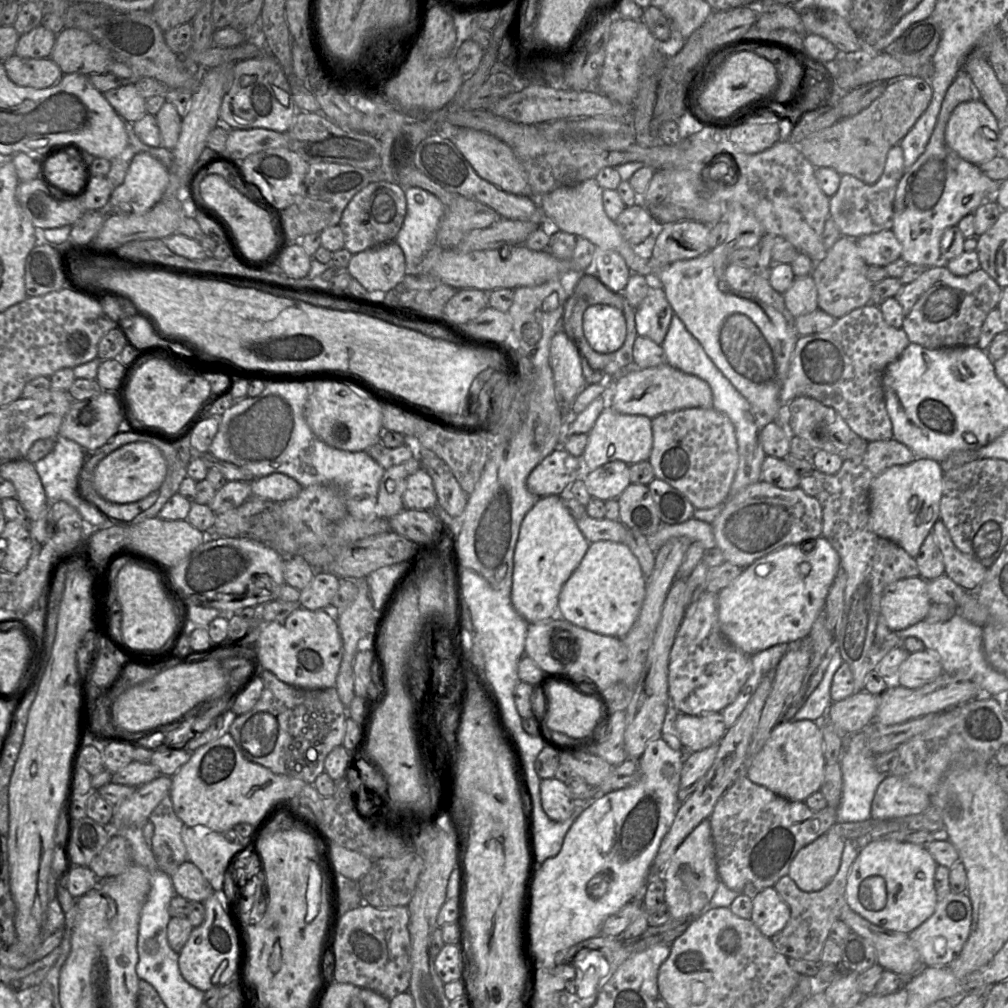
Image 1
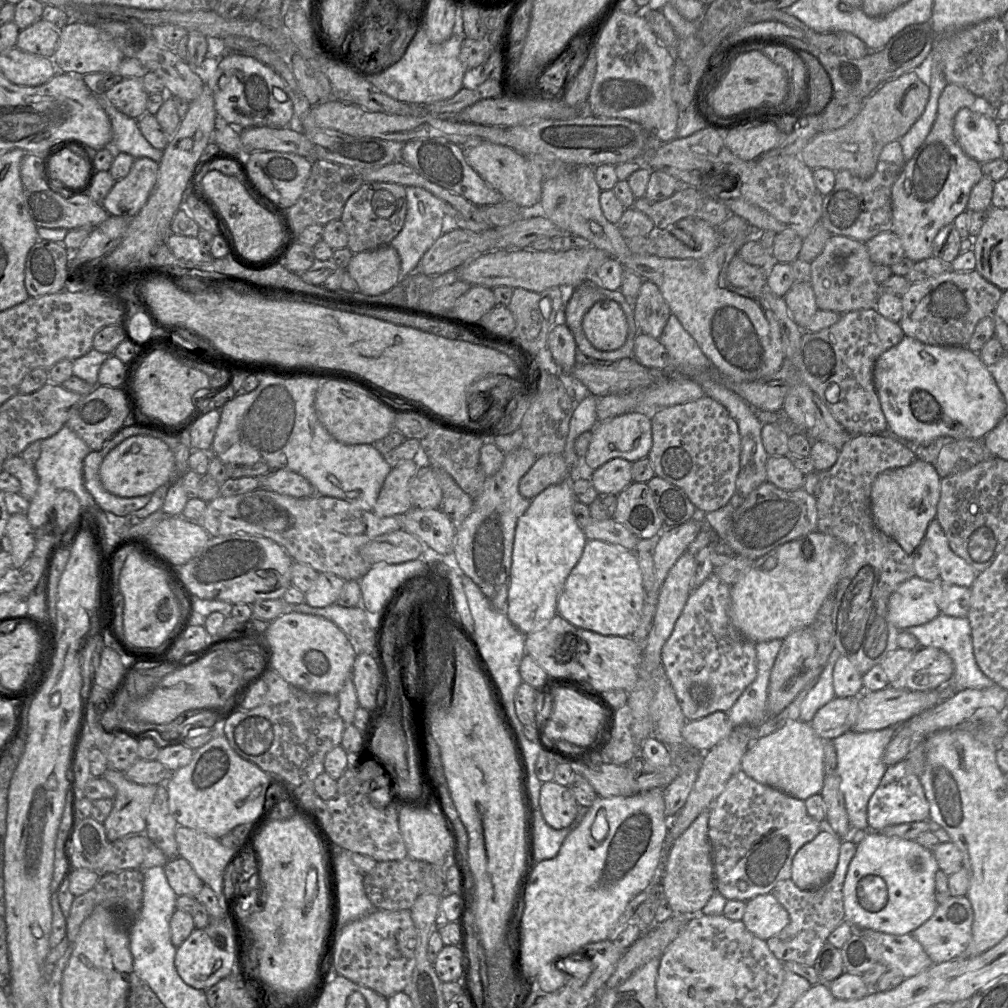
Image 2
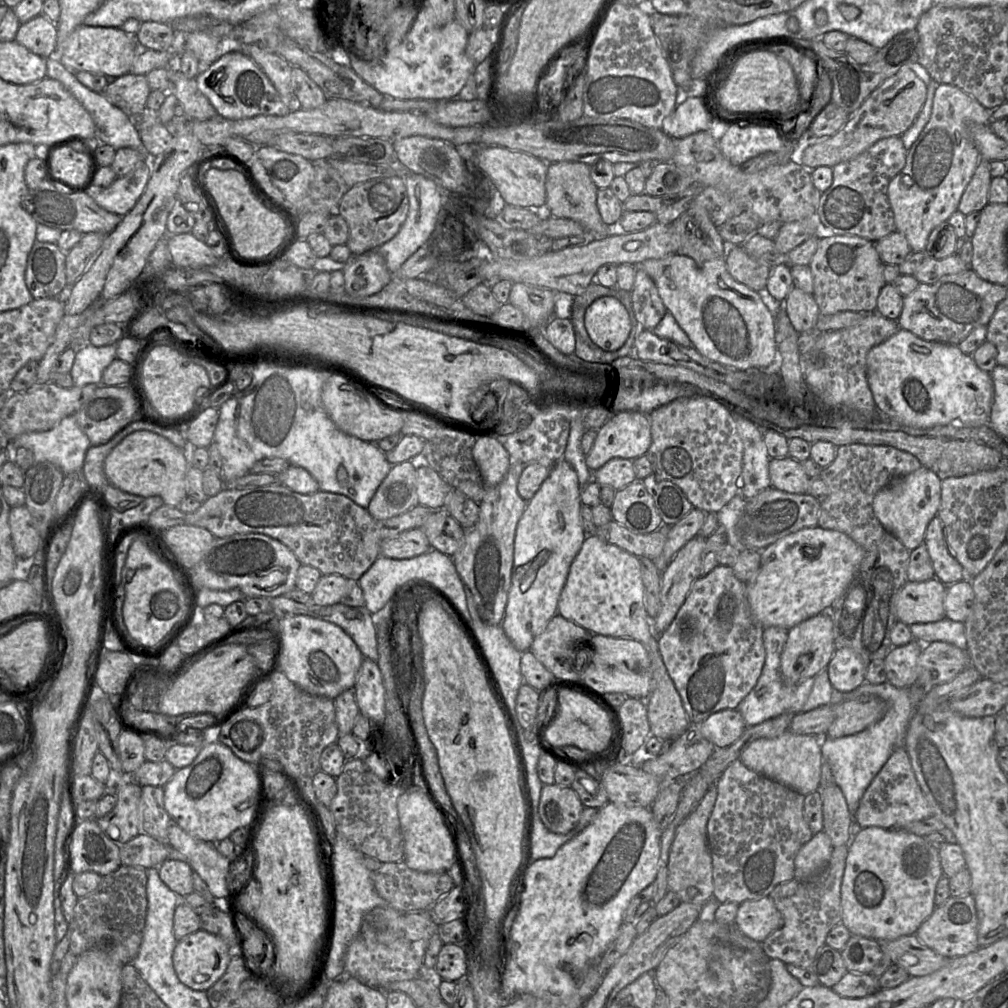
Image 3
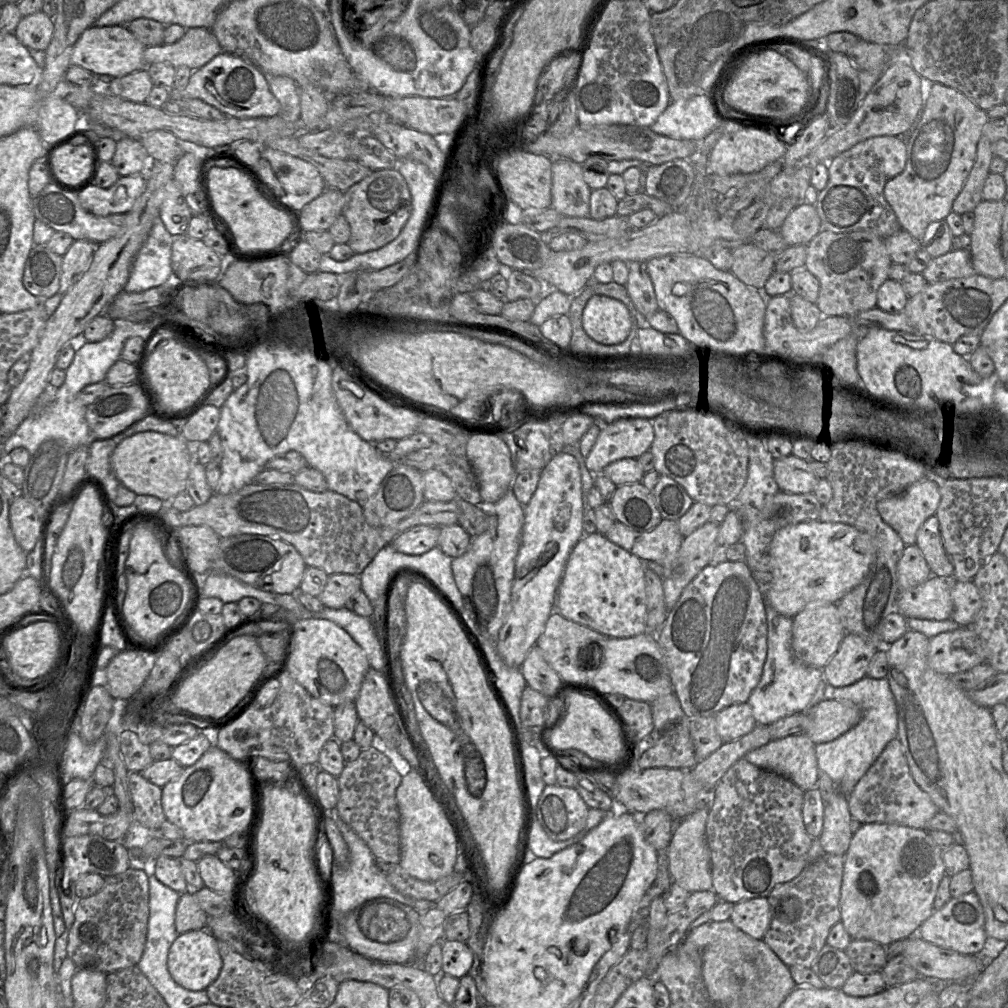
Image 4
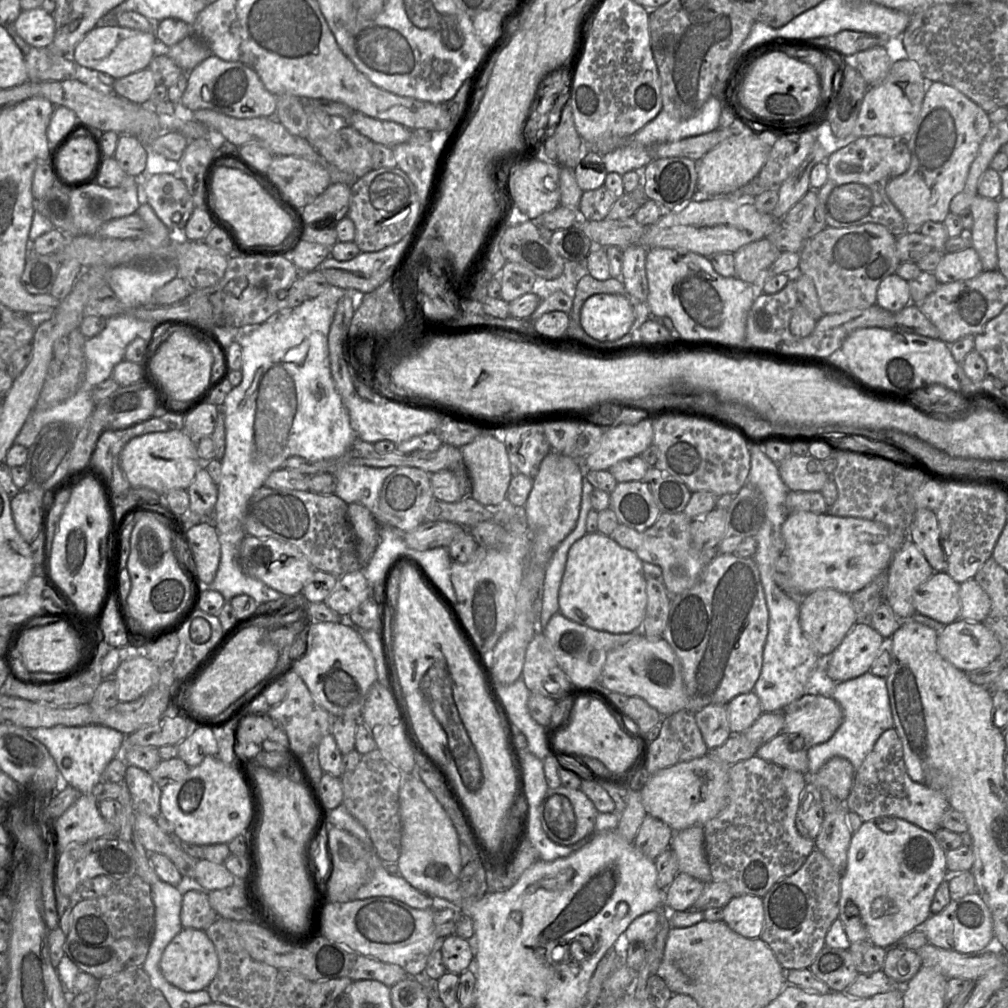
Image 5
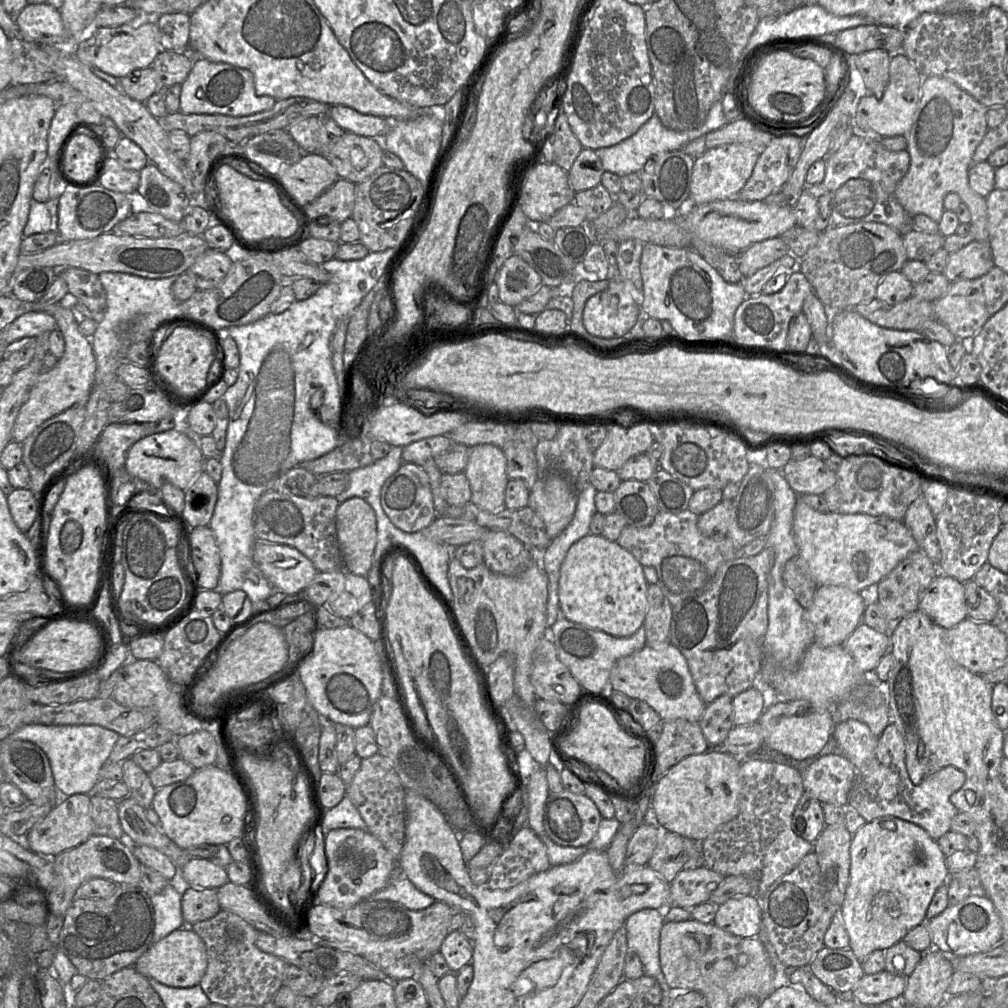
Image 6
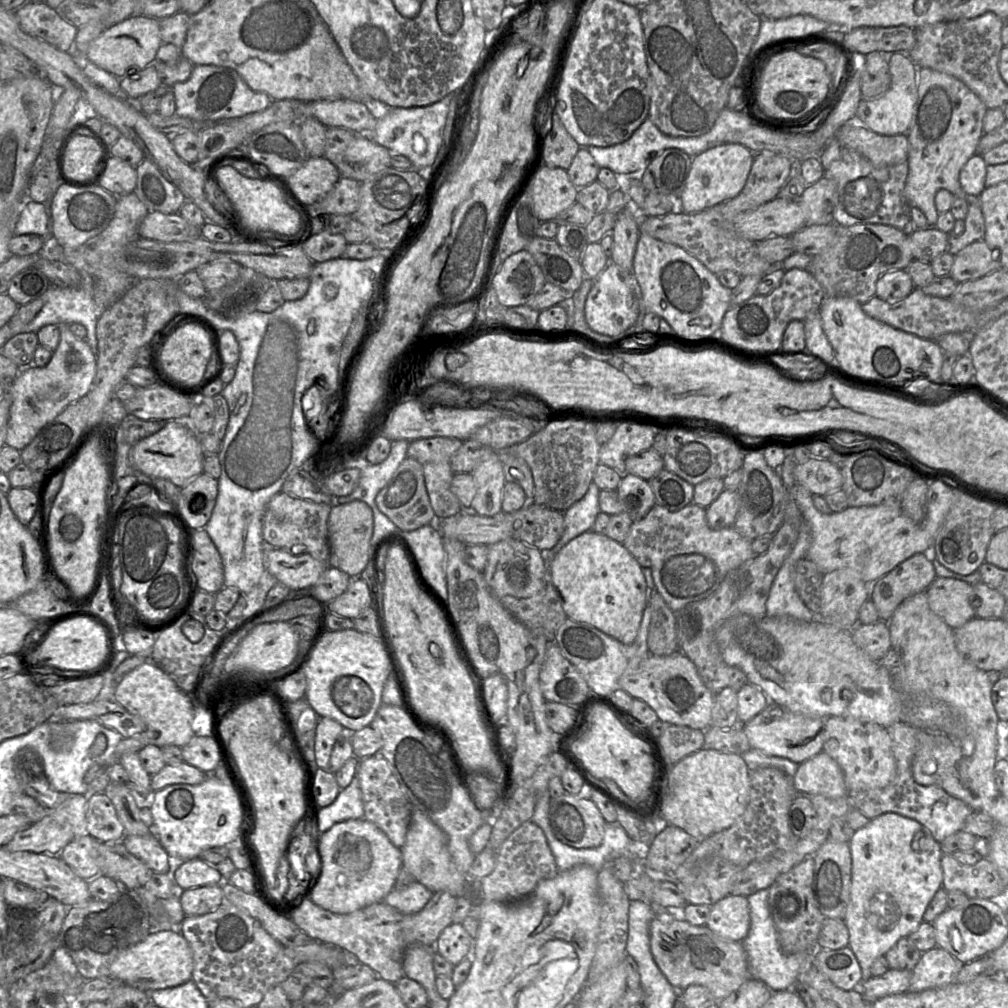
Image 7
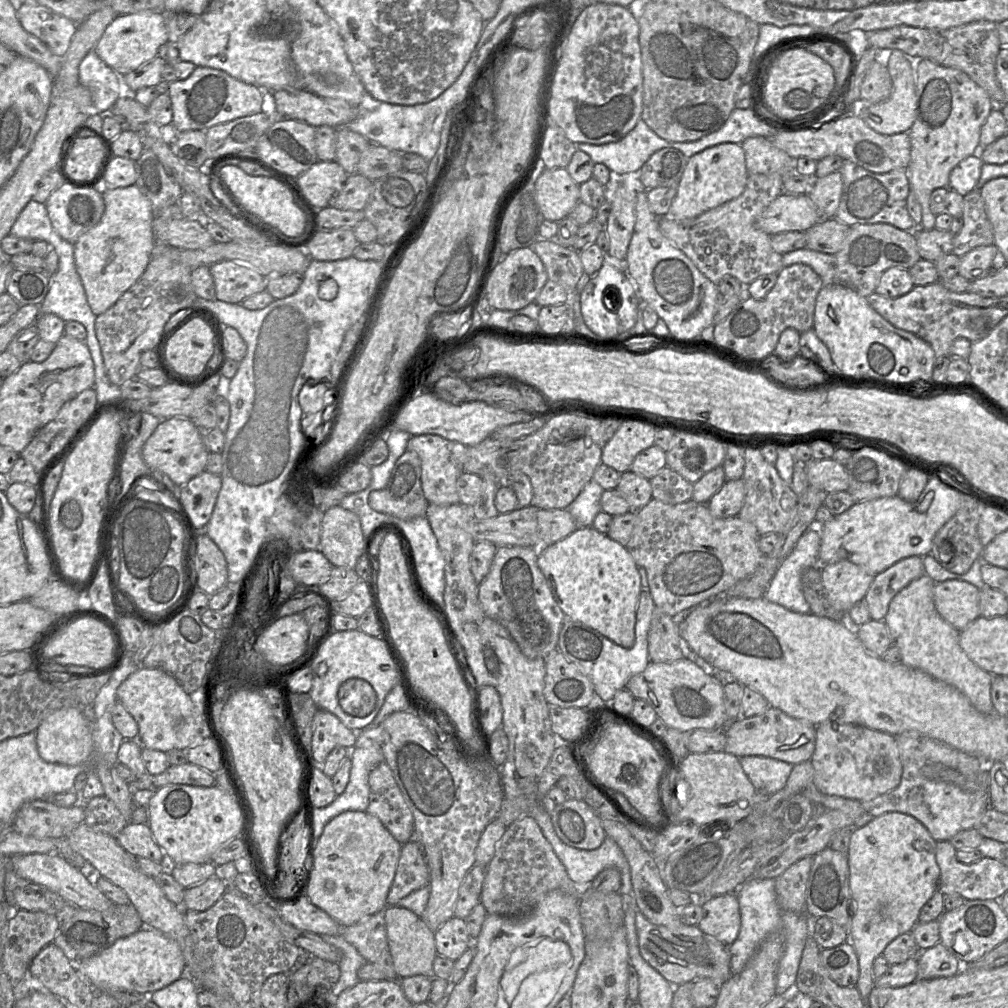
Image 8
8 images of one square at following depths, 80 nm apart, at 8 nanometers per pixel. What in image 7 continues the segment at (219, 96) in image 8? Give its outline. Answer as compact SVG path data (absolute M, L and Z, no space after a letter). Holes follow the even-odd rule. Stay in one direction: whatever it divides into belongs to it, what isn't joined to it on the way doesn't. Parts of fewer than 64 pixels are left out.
M194 65L189 79L172 87L175 114L197 121L222 121L266 109L273 101L264 92L252 90L234 70L215 65Z

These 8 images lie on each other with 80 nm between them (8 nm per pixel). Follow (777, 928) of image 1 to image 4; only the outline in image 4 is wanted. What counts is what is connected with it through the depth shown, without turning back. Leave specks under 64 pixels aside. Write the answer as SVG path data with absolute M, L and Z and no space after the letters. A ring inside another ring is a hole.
M754 898L735 904L729 921L748 936L763 940L771 922L768 899Z

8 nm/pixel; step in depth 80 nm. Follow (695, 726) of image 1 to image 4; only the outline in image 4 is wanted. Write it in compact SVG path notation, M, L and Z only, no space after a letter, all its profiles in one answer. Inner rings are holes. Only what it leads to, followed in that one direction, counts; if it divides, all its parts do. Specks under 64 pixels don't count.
M748 702L727 706L720 710L715 718L717 731L723 742L736 740L757 725Z

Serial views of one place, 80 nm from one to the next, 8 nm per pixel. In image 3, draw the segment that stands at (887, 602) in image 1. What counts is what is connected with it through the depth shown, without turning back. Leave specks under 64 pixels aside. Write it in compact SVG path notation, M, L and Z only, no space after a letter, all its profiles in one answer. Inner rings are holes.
M935 577L921 582L907 581L896 596L897 620L908 626L944 619L946 587Z

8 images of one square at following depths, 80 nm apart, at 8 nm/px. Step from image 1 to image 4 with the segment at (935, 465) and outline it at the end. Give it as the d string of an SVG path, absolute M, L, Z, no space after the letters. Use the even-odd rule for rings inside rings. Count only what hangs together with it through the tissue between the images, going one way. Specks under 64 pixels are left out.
M920 480L902 494L879 501L877 510L905 545L914 545L918 529L930 516L935 515L940 500L941 481Z

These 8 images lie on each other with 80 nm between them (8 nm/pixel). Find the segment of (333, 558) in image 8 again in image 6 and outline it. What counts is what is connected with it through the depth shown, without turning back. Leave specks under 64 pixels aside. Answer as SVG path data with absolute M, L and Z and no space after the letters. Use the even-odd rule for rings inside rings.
M360 497L349 498L339 504L335 523L343 568L366 577L372 566L377 538L373 508Z

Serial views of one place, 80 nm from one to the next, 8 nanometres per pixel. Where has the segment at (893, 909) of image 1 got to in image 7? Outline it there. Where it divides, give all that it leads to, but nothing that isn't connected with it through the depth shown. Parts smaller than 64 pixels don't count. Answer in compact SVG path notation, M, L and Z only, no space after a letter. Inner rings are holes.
M894 812L883 813L856 830L849 841L852 859L850 899L844 922L849 931L849 947L862 970L862 982L872 977L874 961L886 954L902 937L908 937L921 922L925 910L942 887L942 850L930 831L918 821Z

